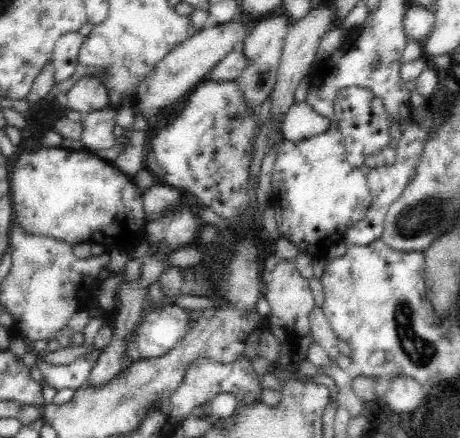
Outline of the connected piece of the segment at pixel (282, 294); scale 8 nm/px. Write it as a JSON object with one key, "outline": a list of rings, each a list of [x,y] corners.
{"outline":[[[277,253],[262,261],[261,277],[267,286],[265,298],[270,304],[270,315],[265,318],[264,327],[279,339],[279,358],[270,362],[268,372],[273,374],[278,370],[288,370],[300,377],[311,377],[298,373],[299,366],[307,358],[309,345],[314,342],[310,331],[310,314],[315,308],[315,301],[309,281],[299,273],[293,261],[280,258]]]}

